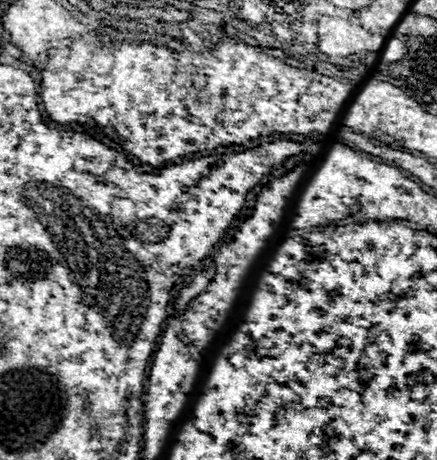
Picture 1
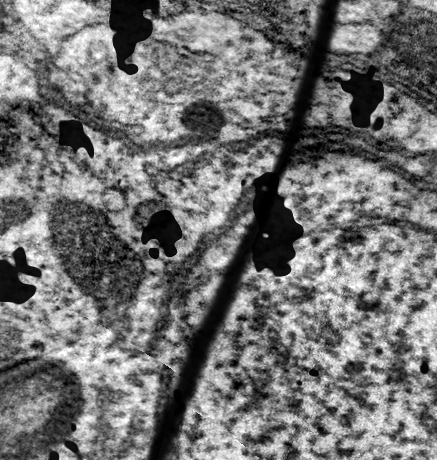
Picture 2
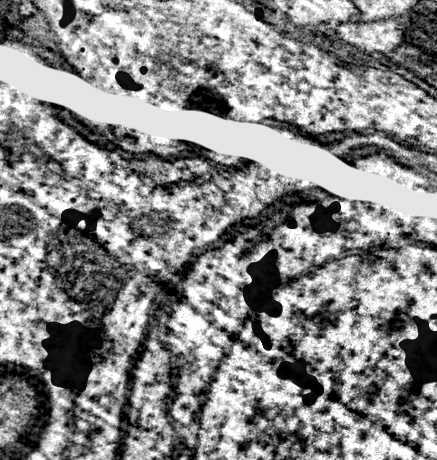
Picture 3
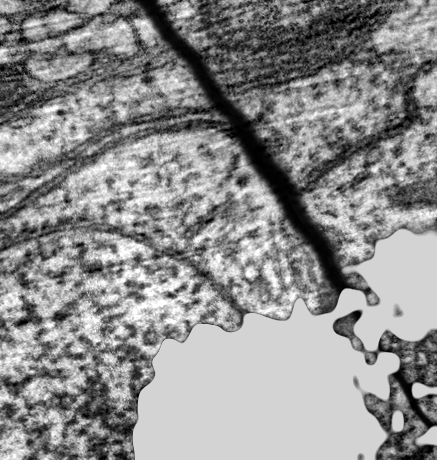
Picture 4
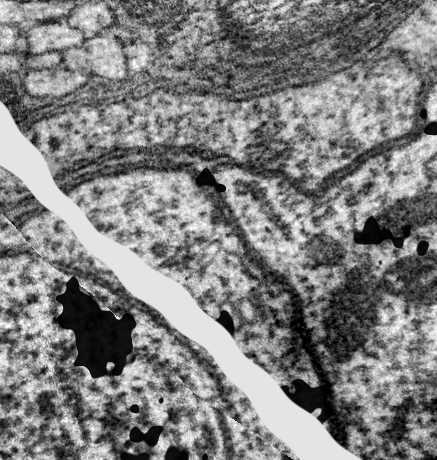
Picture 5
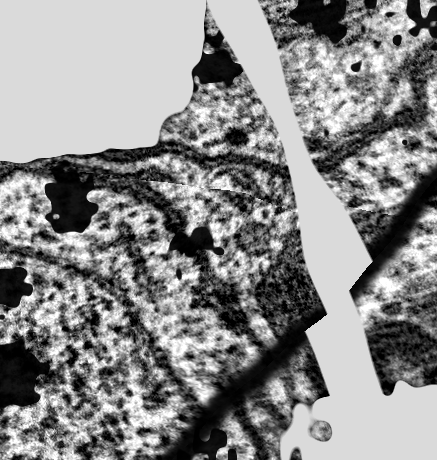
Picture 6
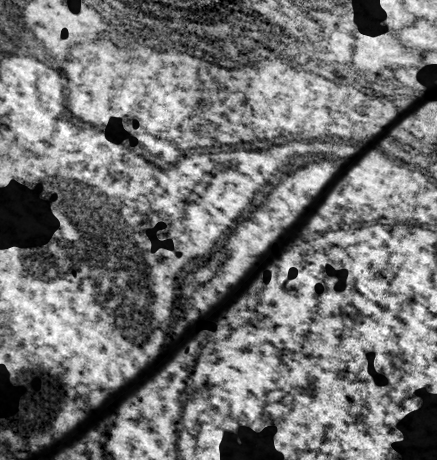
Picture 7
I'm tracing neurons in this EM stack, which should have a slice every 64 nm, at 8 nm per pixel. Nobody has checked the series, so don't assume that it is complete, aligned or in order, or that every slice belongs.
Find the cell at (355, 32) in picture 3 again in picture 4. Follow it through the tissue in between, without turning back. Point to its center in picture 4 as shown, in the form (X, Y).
(46, 68)

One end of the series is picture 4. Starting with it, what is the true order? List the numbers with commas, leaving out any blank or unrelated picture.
4, 5, 7, 1, 6, 2, 3

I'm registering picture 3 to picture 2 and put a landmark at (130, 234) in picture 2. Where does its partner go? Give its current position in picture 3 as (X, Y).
(119, 245)

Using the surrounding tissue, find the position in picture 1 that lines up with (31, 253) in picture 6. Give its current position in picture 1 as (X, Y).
(339, 226)

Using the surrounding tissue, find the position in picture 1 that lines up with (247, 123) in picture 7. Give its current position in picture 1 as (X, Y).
(225, 121)

